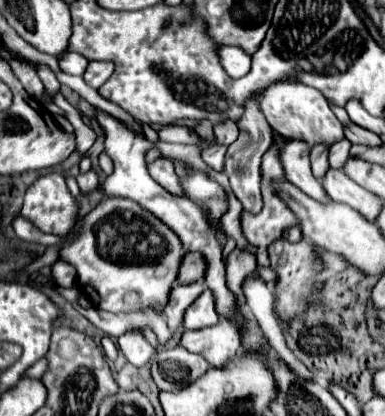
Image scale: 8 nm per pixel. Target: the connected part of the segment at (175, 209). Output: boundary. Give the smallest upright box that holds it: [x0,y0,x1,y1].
[95,111,235,317]

